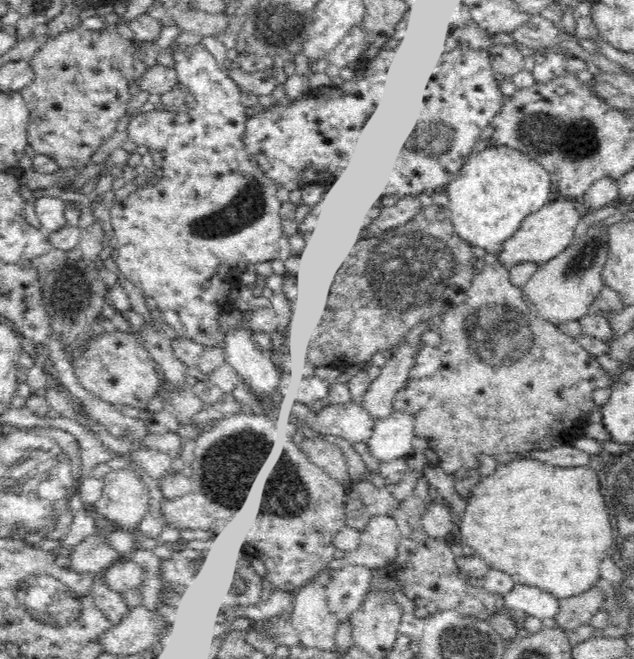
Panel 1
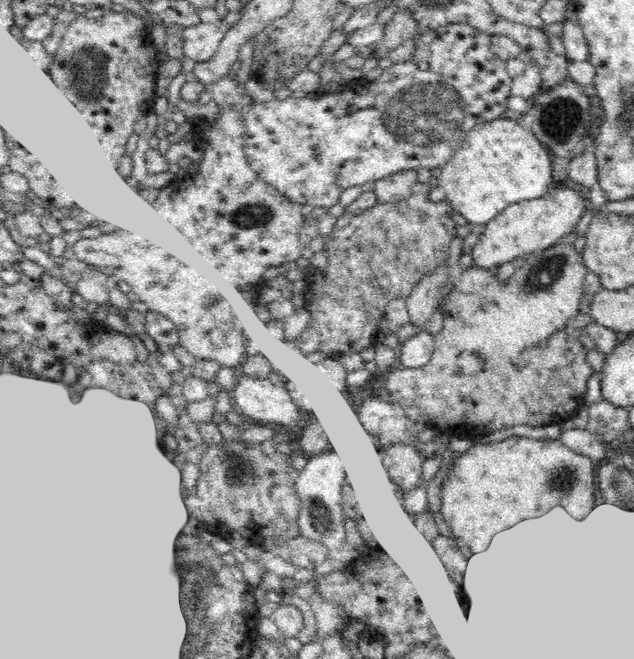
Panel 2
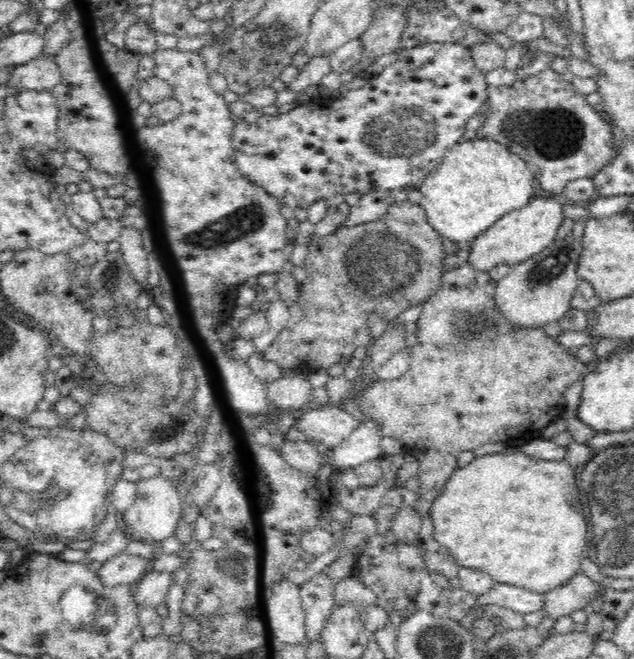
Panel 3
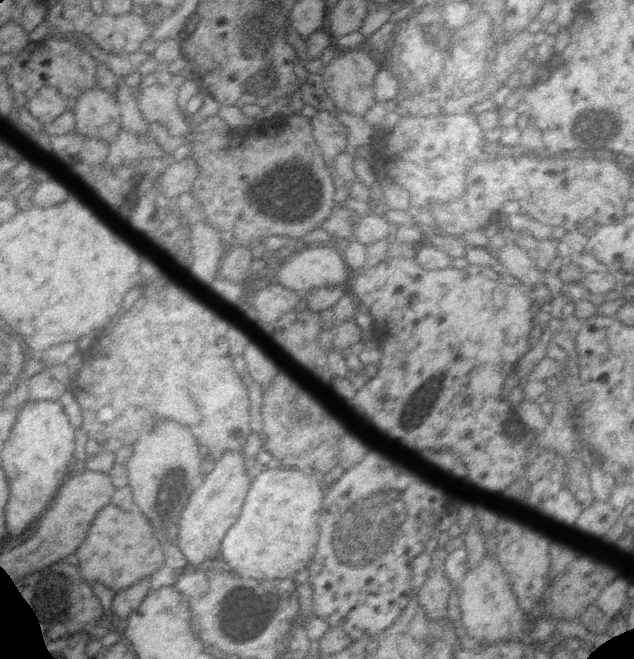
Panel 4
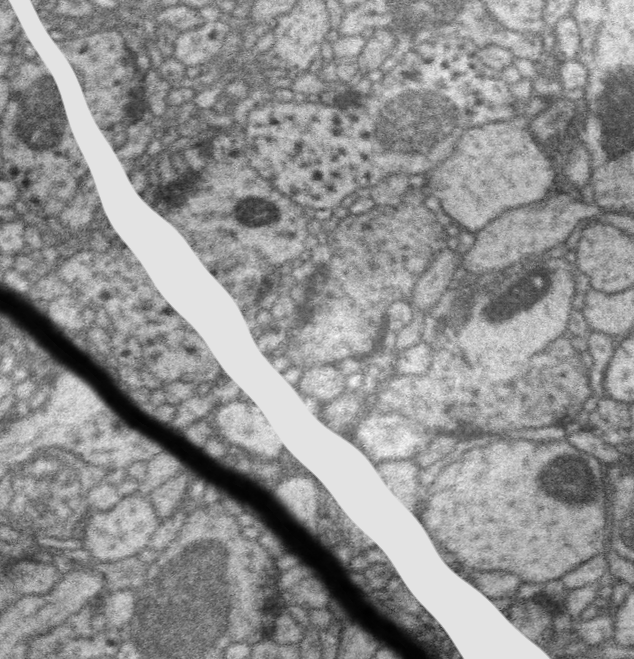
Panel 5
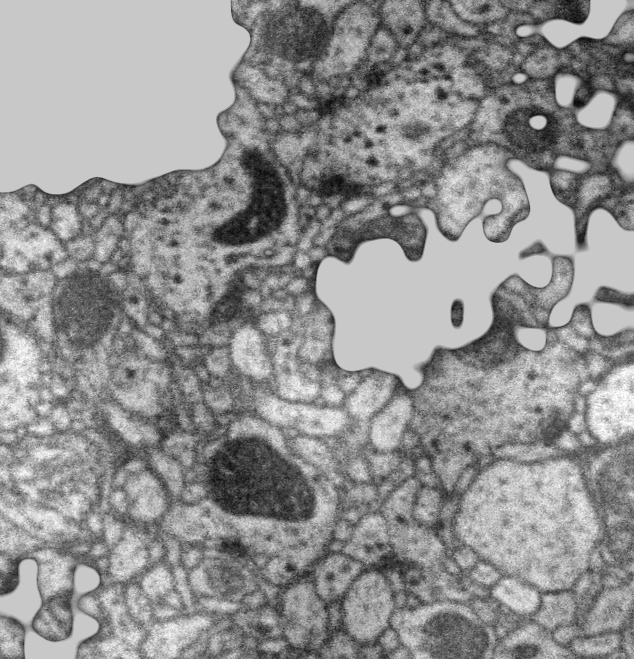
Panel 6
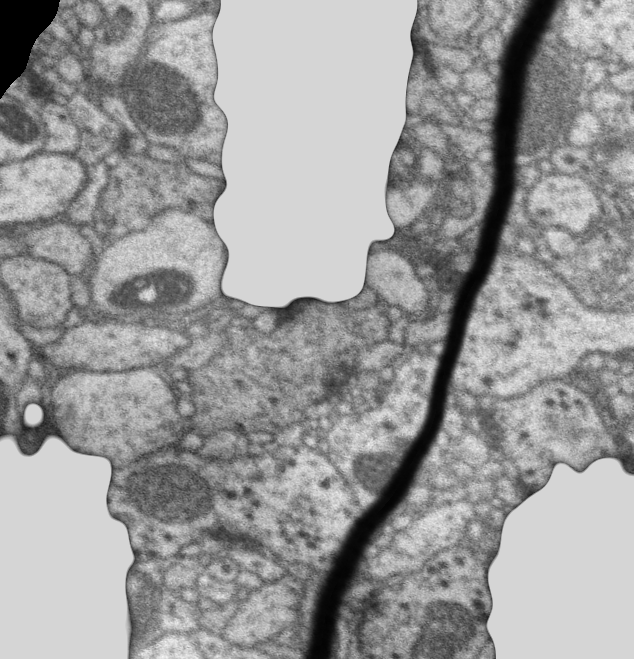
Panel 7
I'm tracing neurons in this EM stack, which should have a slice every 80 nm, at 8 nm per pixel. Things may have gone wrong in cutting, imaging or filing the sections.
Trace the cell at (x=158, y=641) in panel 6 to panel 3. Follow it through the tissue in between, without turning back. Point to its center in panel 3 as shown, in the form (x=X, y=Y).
(x=153, y=653)

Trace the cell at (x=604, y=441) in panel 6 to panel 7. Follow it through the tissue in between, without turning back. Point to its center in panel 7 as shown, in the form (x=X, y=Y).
(x=39, y=187)

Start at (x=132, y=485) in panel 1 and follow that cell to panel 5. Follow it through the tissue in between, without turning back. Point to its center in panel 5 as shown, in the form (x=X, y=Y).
(x=118, y=535)

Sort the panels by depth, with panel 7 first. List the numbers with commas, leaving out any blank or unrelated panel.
7, 5, 2, 4, 3, 1, 6

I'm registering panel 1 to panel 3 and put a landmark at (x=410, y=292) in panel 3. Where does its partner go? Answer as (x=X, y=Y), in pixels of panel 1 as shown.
(x=435, y=295)

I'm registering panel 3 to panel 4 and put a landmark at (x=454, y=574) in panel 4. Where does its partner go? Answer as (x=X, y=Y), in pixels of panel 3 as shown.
(x=350, y=45)

